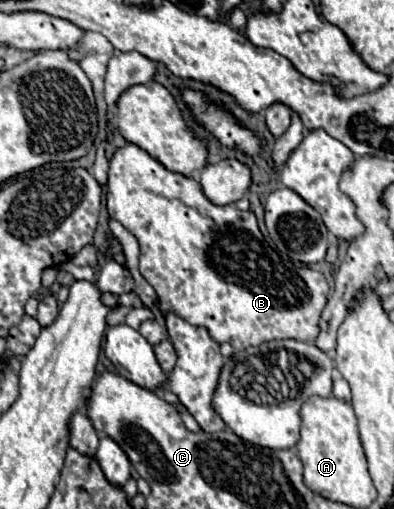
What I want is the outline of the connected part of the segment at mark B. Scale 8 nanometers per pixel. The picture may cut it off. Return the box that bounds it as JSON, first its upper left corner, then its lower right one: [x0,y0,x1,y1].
[107,144,329,352]

